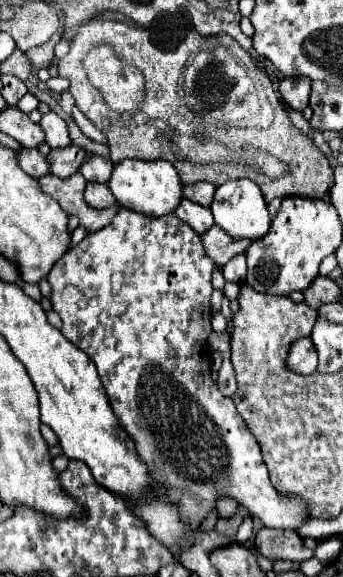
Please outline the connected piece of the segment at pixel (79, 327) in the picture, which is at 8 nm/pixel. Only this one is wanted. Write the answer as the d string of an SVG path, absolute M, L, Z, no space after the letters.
M121 208L119 214L107 226L103 226L101 230L91 232L89 236L85 236L59 262L55 264L55 268L49 274L49 284L51 284L51 290L53 290L53 294L51 294L53 310L63 320L61 332L65 334L65 338L69 342L73 342L77 348L81 348L95 362L95 366L99 370L99 376L103 380L103 386L107 390L109 402L113 406L113 412L119 416L121 426L125 426L125 430L131 432L131 438L135 438L135 446L139 450L139 456L147 462L147 466L149 466L149 470L153 474L153 480L167 490L167 494L171 496L171 500L177 502L177 506L181 510L181 516L187 522L191 522L193 526L197 526L199 522L203 522L207 518L207 514L211 512L211 508L217 506L217 496L219 494L227 494L235 502L247 506L251 510L251 514L255 518L259 518L267 528L295 530L305 520L309 520L311 516L307 514L307 506L305 506L305 502L301 498L279 496L277 490L271 486L269 474L267 474L267 466L265 466L263 458L261 458L259 444L257 444L255 436L249 432L247 424L239 416L233 400L227 398L227 396L223 396L219 392L217 384L211 378L211 352L209 352L209 346L207 346L207 338L211 334L209 298L211 298L211 292L213 292L213 288L211 288L211 274L215 270L215 262L205 254L205 248L203 248L203 242L201 242L199 234L195 234L195 230L191 230L191 226L187 226L175 214L169 214L167 218L143 218L141 214L135 214L135 212L127 210L127 208Z

